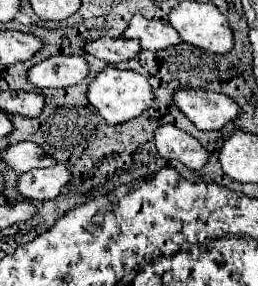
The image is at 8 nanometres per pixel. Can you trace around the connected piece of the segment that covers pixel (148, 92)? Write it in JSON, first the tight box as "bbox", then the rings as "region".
{"bbox":[86,65,154,125],"region":[[[108,65],[90,83],[86,99],[88,99],[88,103],[92,107],[98,109],[98,113],[110,125],[118,125],[118,123],[124,123],[124,121],[130,121],[130,119],[138,117],[148,107],[148,103],[152,103],[154,95],[152,95],[152,87],[148,85],[148,81],[140,73],[136,73],[136,71],[122,71],[122,69],[116,69],[112,65]]]}

